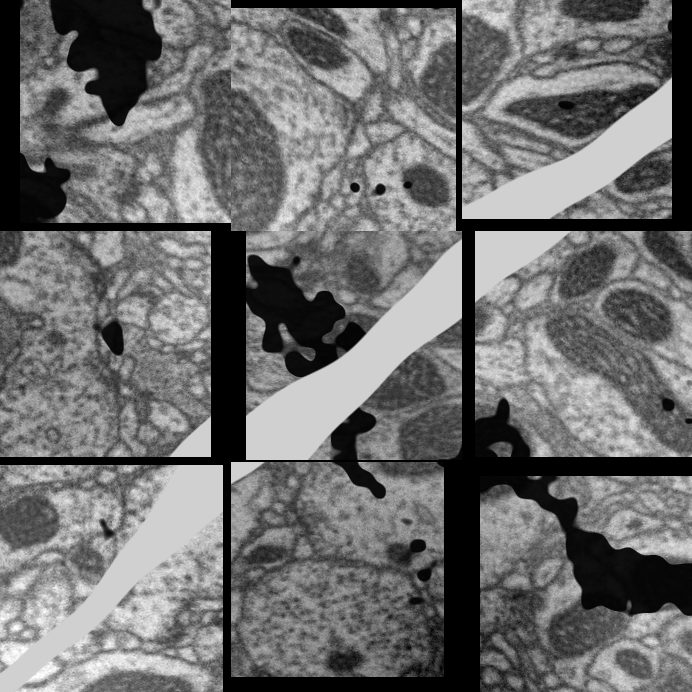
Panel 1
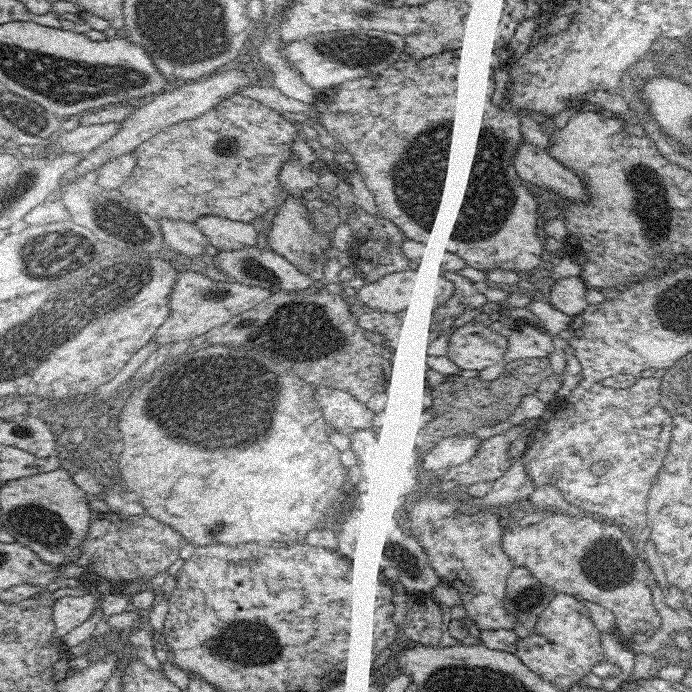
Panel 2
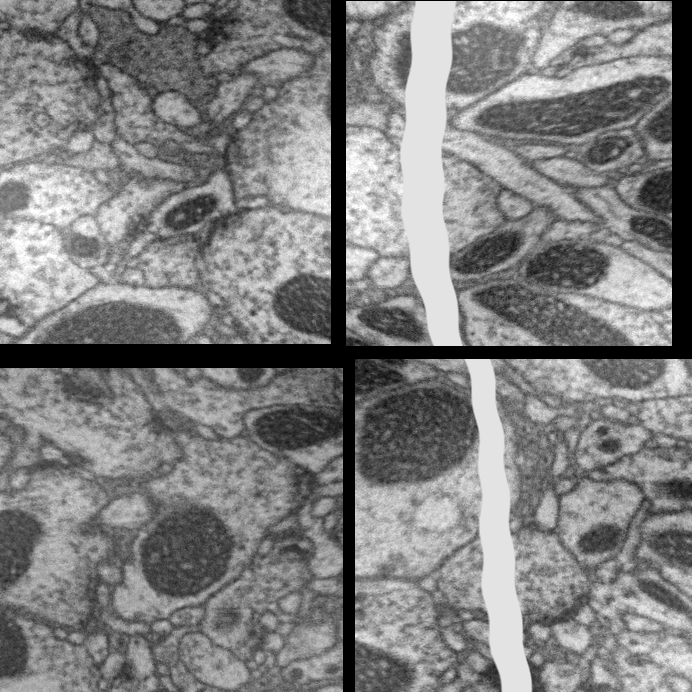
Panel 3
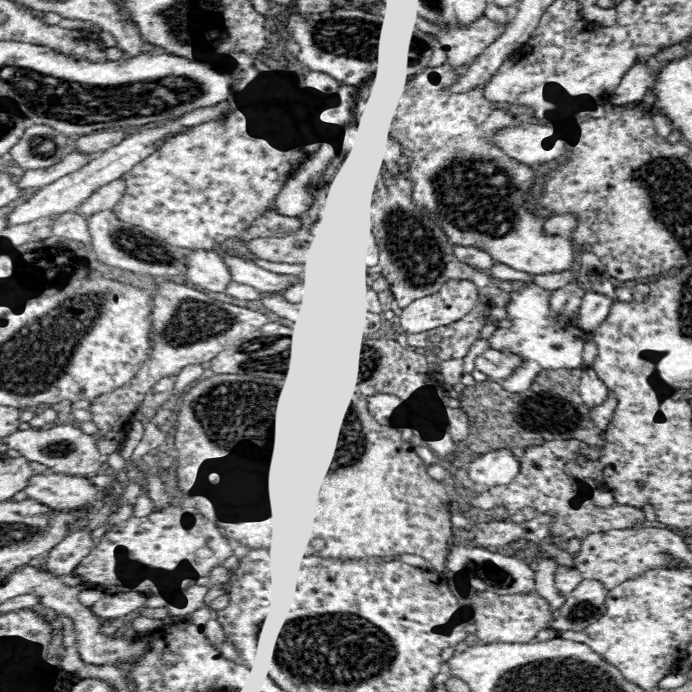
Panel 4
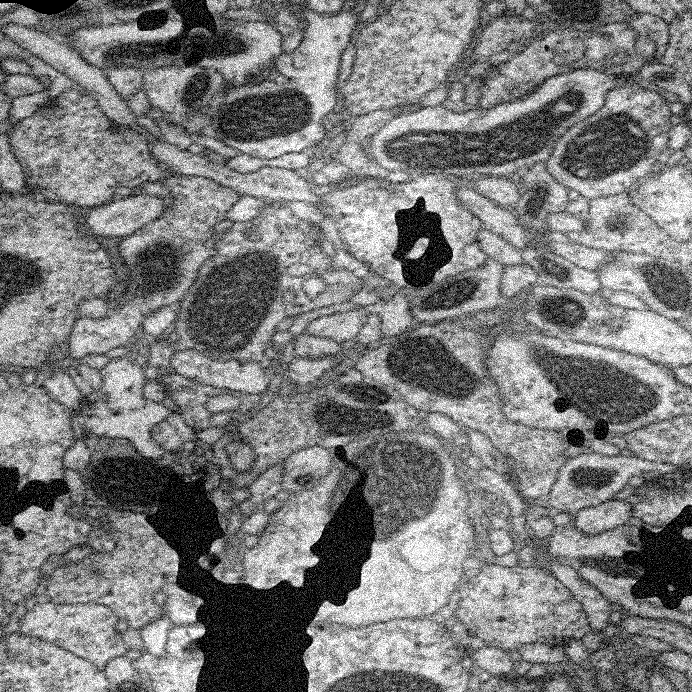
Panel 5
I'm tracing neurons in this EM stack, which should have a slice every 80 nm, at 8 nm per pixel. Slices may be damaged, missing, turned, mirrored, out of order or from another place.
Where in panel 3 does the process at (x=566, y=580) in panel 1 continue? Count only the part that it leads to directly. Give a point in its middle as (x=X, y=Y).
(x=593, y=522)

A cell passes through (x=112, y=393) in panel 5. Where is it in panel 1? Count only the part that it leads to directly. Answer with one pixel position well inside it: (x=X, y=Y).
(x=134, y=310)

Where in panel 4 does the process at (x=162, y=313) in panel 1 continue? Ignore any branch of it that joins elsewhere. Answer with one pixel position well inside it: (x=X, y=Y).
(x=496, y=364)

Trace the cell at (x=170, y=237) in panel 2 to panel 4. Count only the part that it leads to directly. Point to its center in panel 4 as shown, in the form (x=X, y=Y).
(x=204, y=269)

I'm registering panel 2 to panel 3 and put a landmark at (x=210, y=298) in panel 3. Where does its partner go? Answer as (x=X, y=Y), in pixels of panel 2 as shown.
(x=387, y=650)

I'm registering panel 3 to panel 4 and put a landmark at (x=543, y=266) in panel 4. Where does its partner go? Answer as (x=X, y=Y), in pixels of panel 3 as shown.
(x=132, y=620)

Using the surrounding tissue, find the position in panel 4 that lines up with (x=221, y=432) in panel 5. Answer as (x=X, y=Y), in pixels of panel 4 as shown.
(x=440, y=367)

